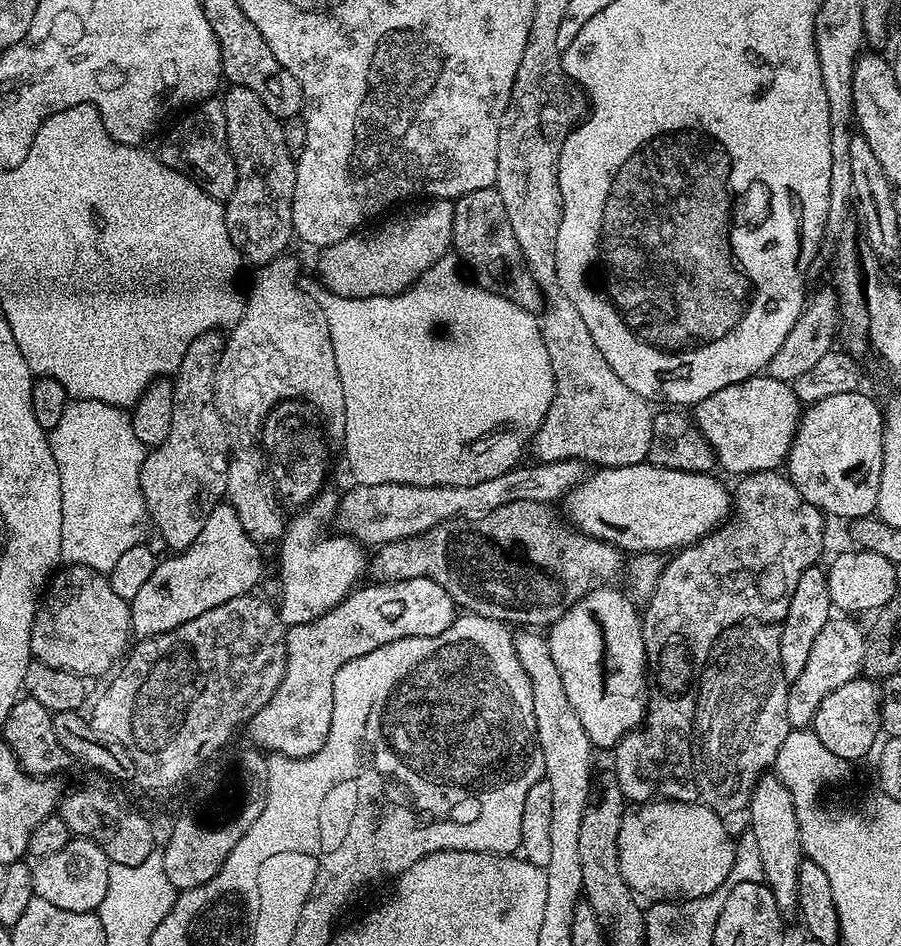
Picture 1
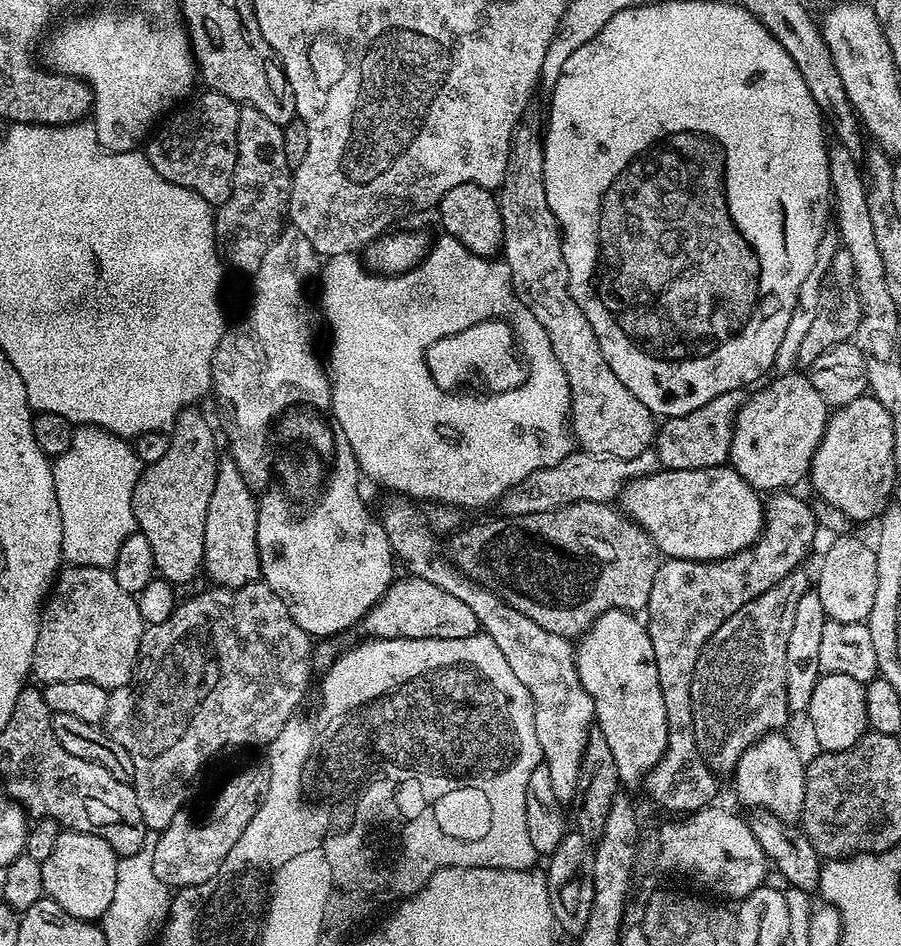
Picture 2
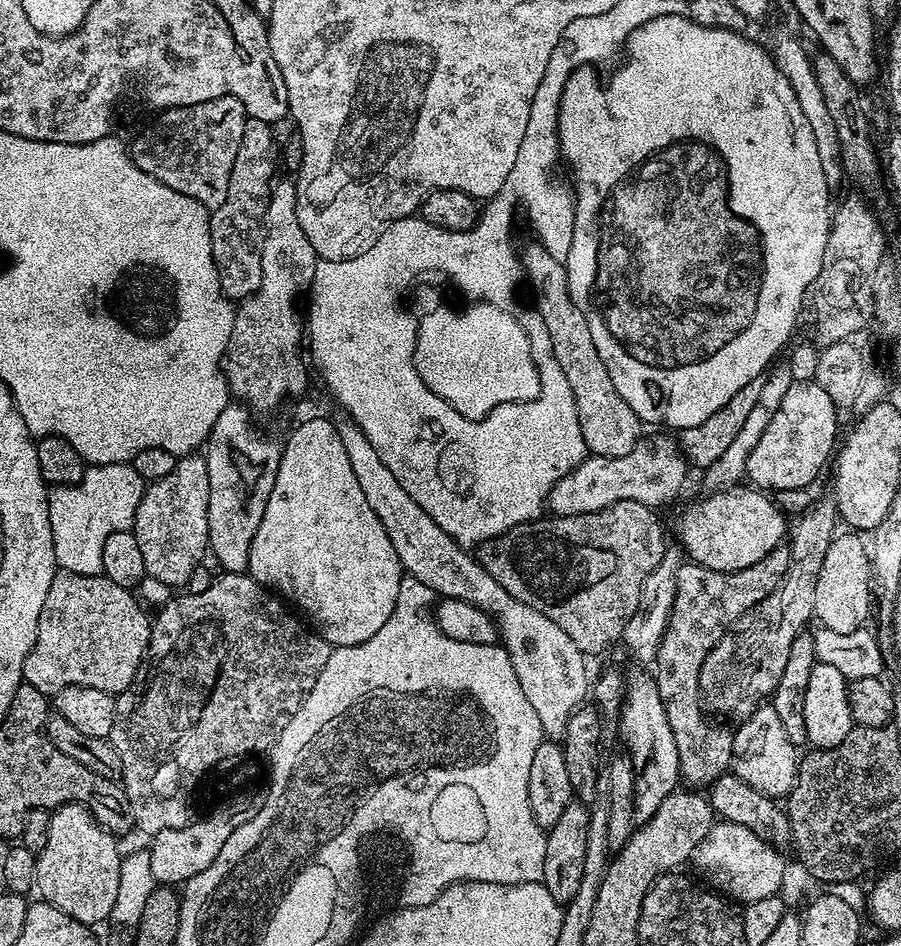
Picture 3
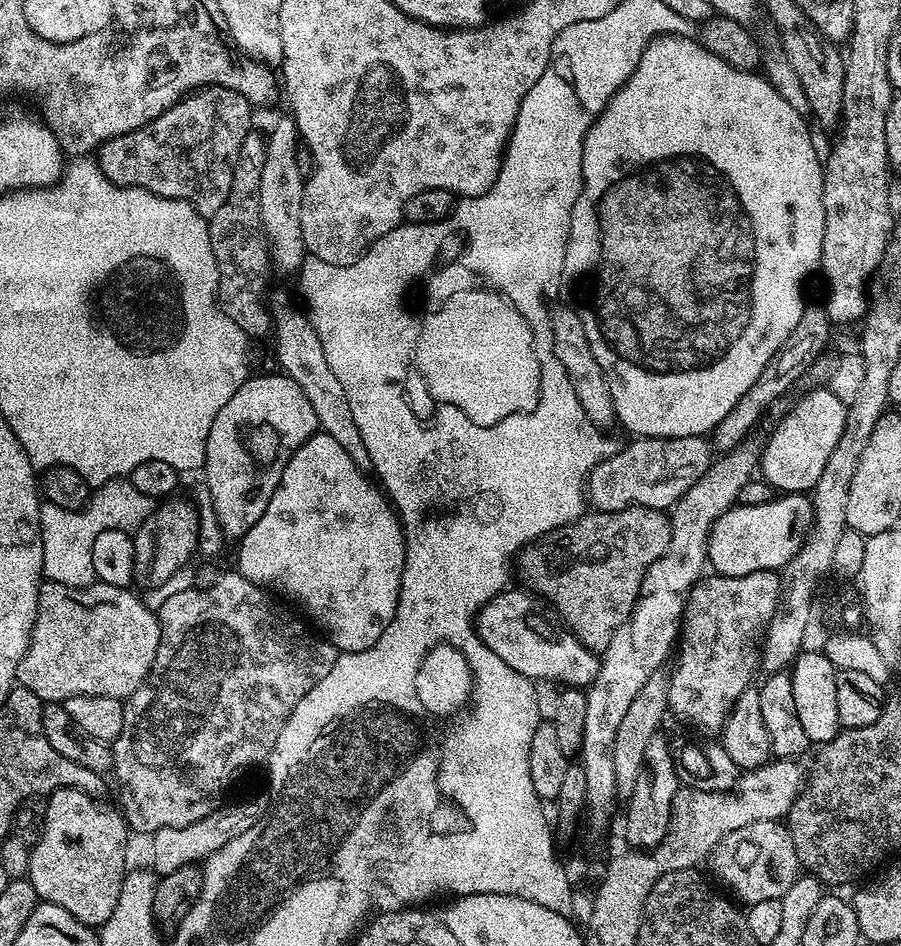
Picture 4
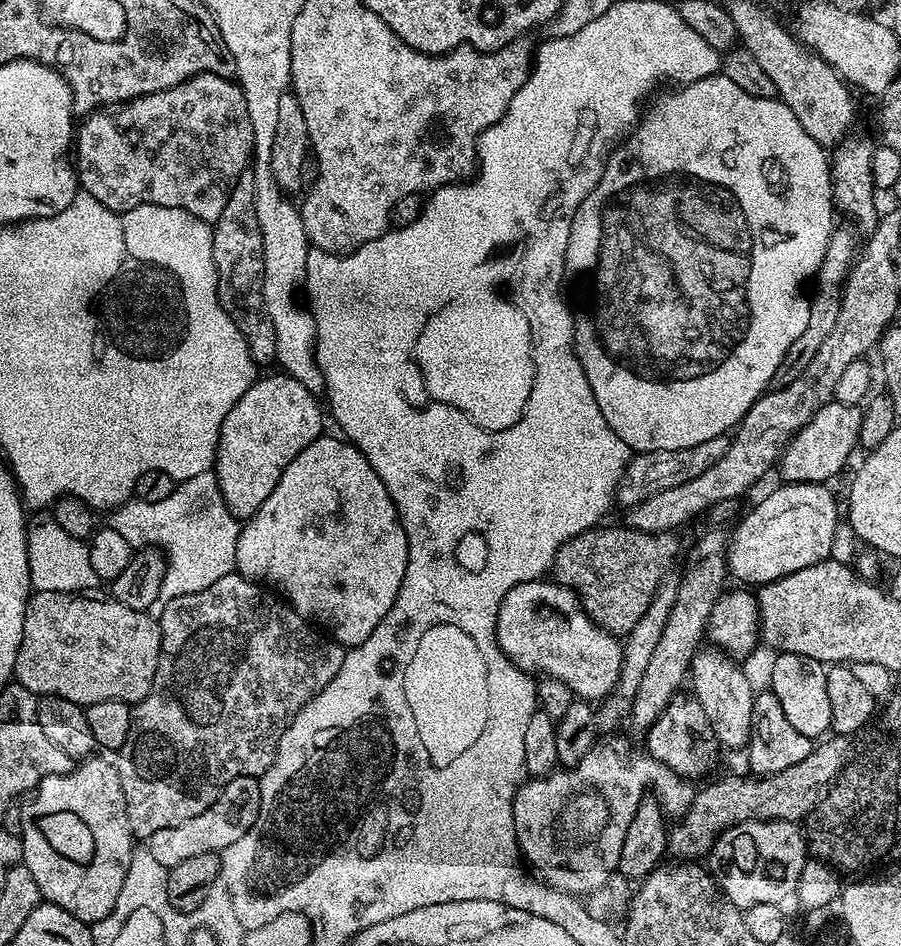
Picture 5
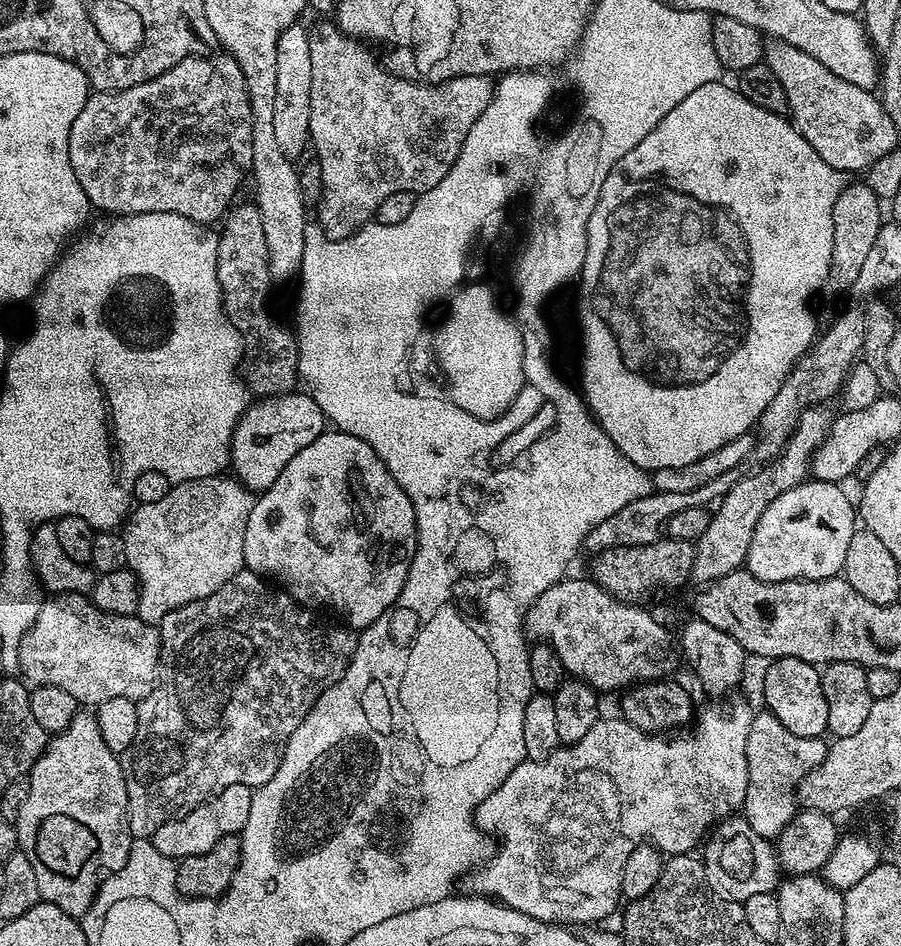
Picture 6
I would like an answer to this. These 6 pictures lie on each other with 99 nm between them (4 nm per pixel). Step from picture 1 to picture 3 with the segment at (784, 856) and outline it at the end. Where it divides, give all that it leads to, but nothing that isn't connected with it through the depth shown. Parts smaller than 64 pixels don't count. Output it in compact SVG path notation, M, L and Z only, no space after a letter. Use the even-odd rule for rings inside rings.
M761 706L735 729L732 738L731 771L738 778L742 778L746 786L754 786L754 790L773 798L784 798L792 791L796 781L796 752L797 745L792 744L790 738L786 738L786 730L775 710L770 706Z

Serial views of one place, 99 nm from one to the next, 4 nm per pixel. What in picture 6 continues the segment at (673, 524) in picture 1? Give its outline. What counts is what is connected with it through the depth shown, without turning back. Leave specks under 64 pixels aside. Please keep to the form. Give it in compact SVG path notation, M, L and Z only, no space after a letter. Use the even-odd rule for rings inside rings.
M809 478L803 484L794 486L794 490L786 490L786 494L774 498L774 502L770 502L766 508L766 514L762 514L758 520L754 538L750 538L746 571L762 582L828 580L831 576L840 576L843 573L843 563L846 562L850 538L858 529L857 505L853 497L851 500L842 489L840 484Z

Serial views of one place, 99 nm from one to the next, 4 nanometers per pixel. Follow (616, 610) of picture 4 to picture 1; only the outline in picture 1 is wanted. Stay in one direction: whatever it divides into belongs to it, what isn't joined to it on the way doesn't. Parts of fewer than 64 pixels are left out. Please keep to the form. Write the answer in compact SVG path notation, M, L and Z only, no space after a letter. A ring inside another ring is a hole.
M510 502L506 506L498 506L498 510L487 514L473 516L471 518L457 518L447 520L438 526L434 526L430 530L426 530L422 534L414 534L407 536L401 540L394 540L379 545L375 549L376 552L370 556L370 576L373 581L382 584L393 584L399 580L409 580L410 578L430 578L430 582L438 582L438 586L442 586L442 590L446 590L446 594L450 594L450 598L456 603L457 609L468 612L473 612L473 617L483 618L488 622L503 622L509 626L515 624L524 624L520 626L531 626L533 629L540 630L545 626L550 626L558 618L562 618L562 614L572 604L578 603L589 591L588 579L591 576L597 576L598 579L604 580L600 582L612 582L616 575L621 575L622 560L620 564L620 556L622 557L621 549L615 544L610 544L606 540L596 540L593 536L587 536L585 532L580 532L577 528L572 527L567 519L559 511L555 512L555 507L552 504L543 504L542 502Z

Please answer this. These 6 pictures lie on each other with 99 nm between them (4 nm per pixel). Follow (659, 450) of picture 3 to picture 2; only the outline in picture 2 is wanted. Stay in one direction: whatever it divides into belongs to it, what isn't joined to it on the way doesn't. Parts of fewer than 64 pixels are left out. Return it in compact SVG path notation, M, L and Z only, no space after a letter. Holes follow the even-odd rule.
M573 450L558 466L536 470L518 486L501 496L499 511L505 516L538 514L561 508L574 502L598 502L606 504L615 501L625 484L657 471L658 461L655 451L649 450L634 458L614 458L613 456L595 456L583 450Z

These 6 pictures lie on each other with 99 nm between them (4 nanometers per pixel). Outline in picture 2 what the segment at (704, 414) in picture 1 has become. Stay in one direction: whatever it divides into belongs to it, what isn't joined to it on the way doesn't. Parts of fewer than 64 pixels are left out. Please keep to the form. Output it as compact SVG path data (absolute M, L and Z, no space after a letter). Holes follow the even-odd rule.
M793 370L775 378L777 380L769 379L760 386L765 388L757 387L757 392L752 392L743 406L736 411L736 418L732 421L732 441L728 447L731 468L761 494L795 489L795 484L811 473L812 459L822 442L822 434L826 430L830 415L828 403L822 398L822 394L818 394L818 390L814 390L814 386L810 386L803 371Z

